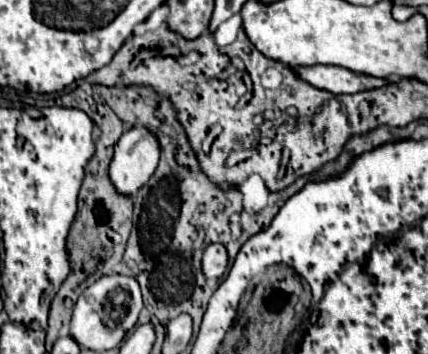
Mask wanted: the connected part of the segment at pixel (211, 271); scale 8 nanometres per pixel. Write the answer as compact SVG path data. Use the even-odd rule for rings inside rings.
M220 243L208 245L204 249L204 257L202 257L202 273L206 275L206 279L218 279L224 275L228 265L228 253Z

